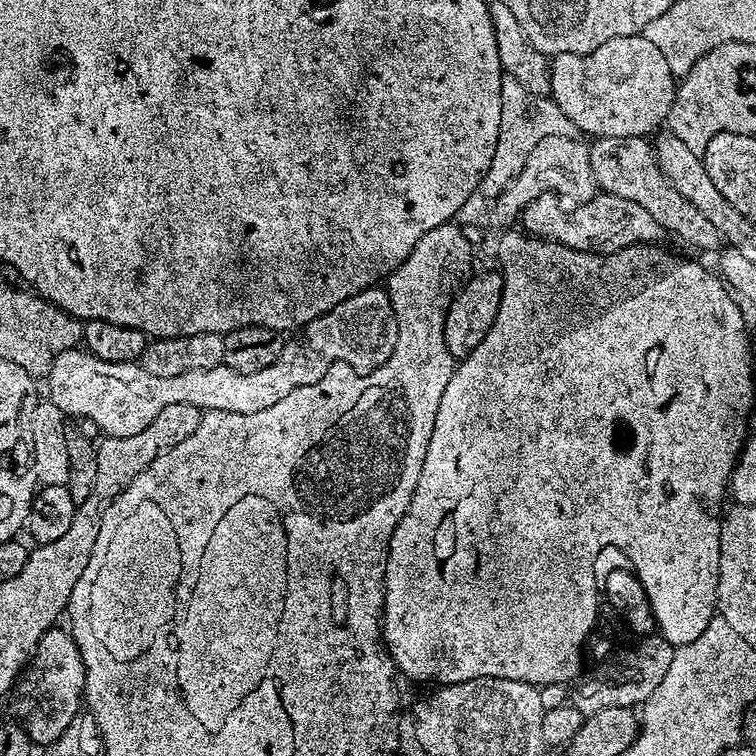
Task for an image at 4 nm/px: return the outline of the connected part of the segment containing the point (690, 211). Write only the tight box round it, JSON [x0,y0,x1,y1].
[588,136,721,253]

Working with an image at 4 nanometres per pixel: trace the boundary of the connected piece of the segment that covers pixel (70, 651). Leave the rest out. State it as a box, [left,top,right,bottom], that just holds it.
[12,626,86,745]

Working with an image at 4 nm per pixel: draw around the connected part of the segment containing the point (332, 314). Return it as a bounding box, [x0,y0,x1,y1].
[46,286,394,438]

